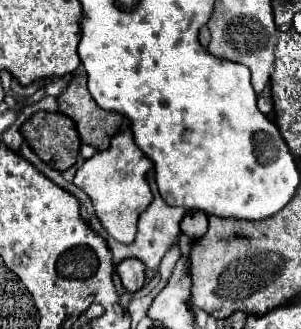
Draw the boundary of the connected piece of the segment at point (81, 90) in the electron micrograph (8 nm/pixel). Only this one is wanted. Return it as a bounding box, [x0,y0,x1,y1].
[57,76,123,152]

